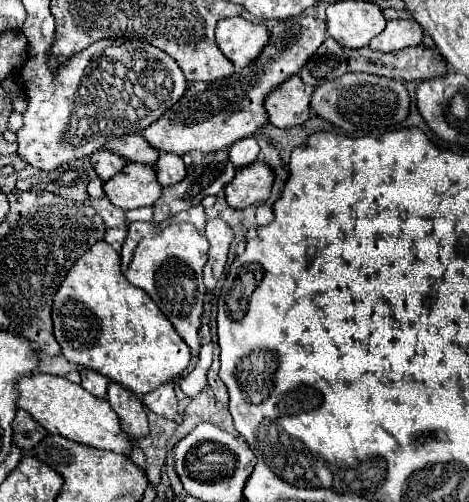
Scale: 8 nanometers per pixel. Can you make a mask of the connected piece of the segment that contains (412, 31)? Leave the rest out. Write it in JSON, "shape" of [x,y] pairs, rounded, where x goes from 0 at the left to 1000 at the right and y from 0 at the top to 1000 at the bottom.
{"shape":[[[829,40],[825,56],[800,72],[787,92],[808,104],[851,104],[859,96],[893,92],[902,76],[902,60],[881,40]]]}

